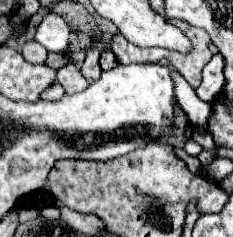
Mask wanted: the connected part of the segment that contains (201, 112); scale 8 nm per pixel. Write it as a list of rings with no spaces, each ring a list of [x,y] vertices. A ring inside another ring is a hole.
[[[162,59],[160,63],[170,67],[170,73],[172,73],[172,77],[174,77],[172,83],[174,83],[176,99],[178,99],[180,107],[186,111],[190,123],[192,123],[196,129],[206,129],[206,127],[208,127],[208,121],[210,121],[210,117],[212,117],[214,105],[202,101],[202,99],[194,93],[194,89],[186,83],[186,79],[172,67],[172,63],[170,63],[168,59]]]

